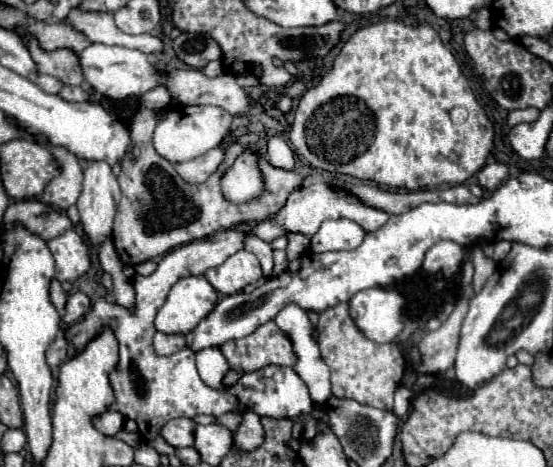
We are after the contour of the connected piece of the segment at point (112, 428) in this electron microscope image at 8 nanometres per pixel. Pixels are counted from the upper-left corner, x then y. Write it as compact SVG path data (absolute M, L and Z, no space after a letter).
M105 412L99 418L95 418L95 426L97 430L101 430L107 436L115 436L119 430L123 430L123 422L125 418L119 412Z

